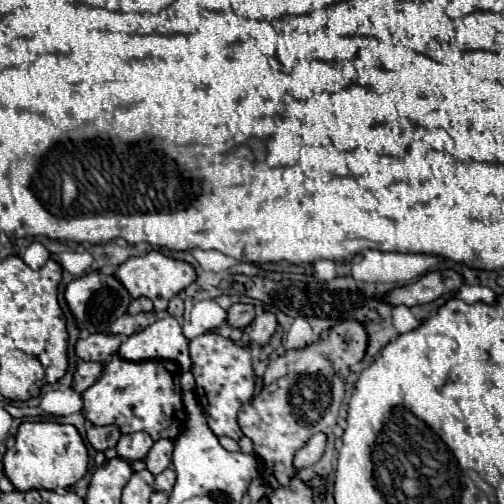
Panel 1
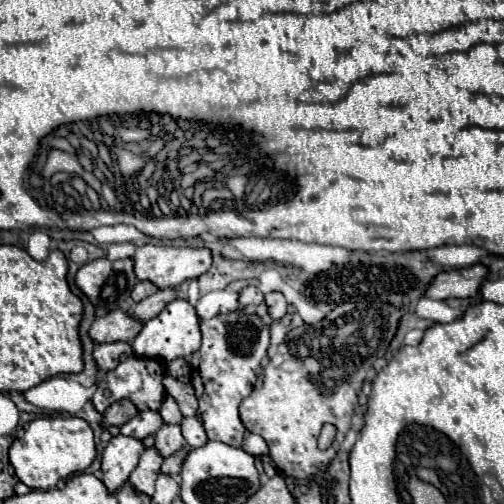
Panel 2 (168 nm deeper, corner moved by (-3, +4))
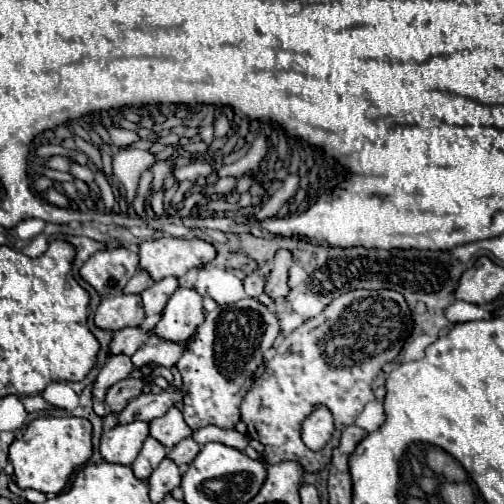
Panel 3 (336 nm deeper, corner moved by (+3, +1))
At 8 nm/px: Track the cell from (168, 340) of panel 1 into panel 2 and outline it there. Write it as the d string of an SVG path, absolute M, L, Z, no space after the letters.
M173 299L157 317L147 321L141 333L133 341L133 349L137 357L151 357L173 361L177 357L189 357L201 345L201 331L199 331L199 315L195 307L187 299Z

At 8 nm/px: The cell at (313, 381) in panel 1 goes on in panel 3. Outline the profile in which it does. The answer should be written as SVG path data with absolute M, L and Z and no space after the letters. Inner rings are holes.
M353 290L339 298L335 298L319 316L303 322L295 328L283 342L277 346L277 354L273 360L267 362L265 372L255 380L251 390L245 394L241 402L241 420L247 424L247 436L259 440L263 444L263 460L267 464L279 464L285 460L297 462L303 466L305 472L313 474L323 470L331 462L331 450L339 444L341 432L355 424L355 418L361 414L367 402L373 400L373 392L369 384L381 372L381 366L391 362L405 338L411 334L413 322L409 308L399 292L393 290ZM317 406L325 406L335 418L335 432L327 446L319 452L309 450L301 440L301 424Z

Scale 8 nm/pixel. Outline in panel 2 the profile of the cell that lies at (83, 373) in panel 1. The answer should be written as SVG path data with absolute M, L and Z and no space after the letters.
M115 341L115 343L101 343L95 347L93 357L99 365L99 369L103 371L111 371L115 369L115 365L119 365L121 361L125 361L127 357L133 355L133 347L127 341Z

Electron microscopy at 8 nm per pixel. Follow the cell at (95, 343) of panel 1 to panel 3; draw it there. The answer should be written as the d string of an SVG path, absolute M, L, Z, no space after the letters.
M137 294L113 296L99 304L95 312L95 326L101 330L121 330L127 326L141 326L145 320L145 312L141 306L141 298Z

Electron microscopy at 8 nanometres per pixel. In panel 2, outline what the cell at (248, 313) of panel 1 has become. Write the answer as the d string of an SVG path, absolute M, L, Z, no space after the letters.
M247 285L247 287L241 291L241 295L239 295L239 301L241 301L245 307L253 307L253 305L259 305L259 303L263 303L263 293L261 293L257 287L253 287L253 285Z

